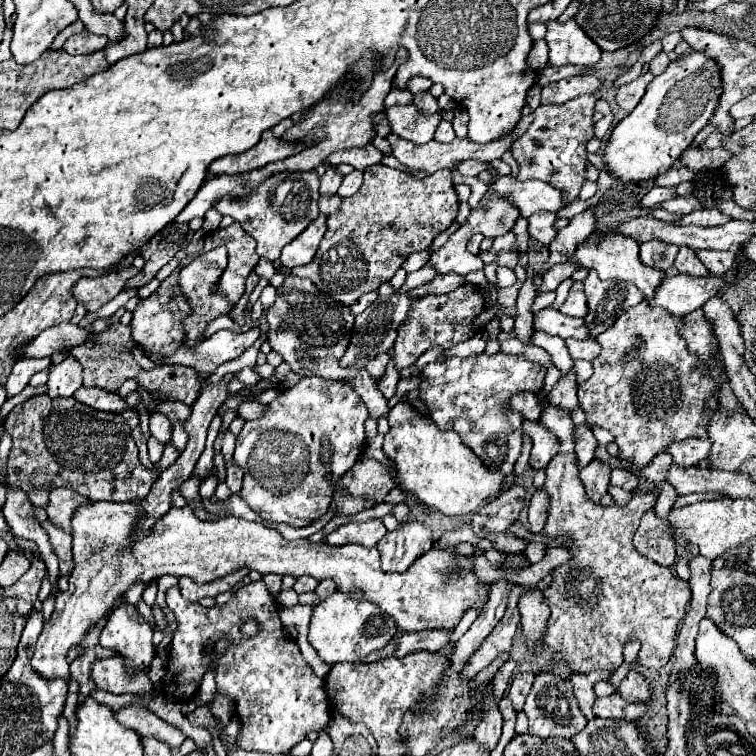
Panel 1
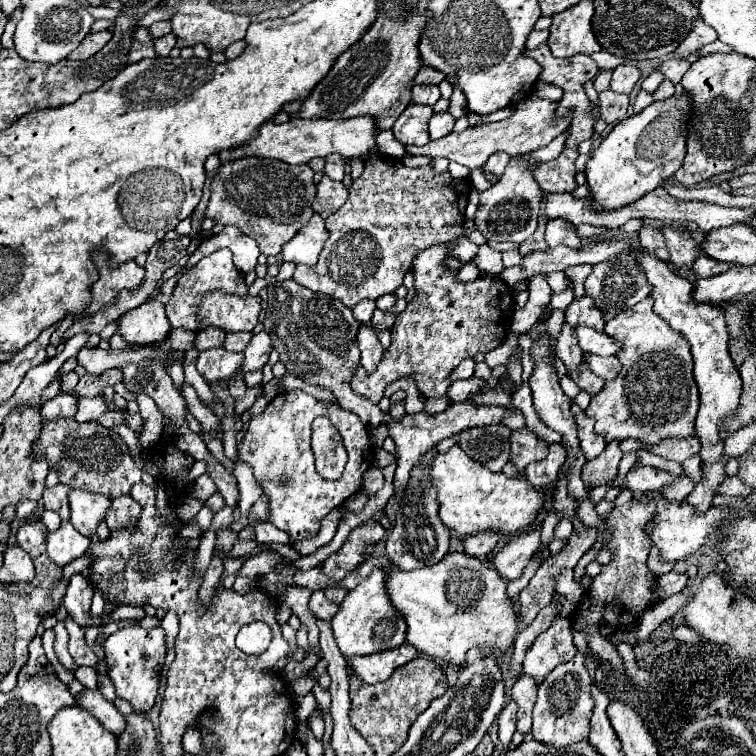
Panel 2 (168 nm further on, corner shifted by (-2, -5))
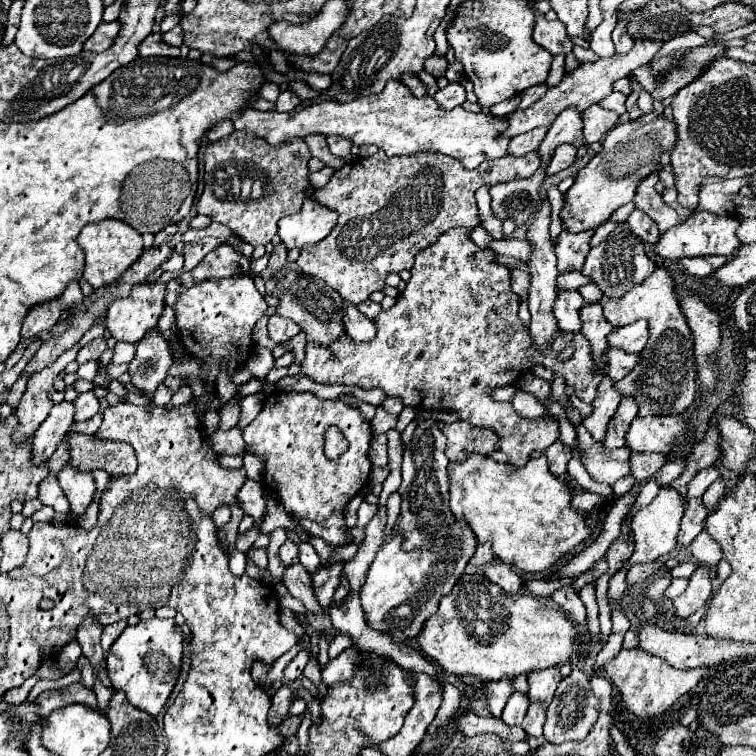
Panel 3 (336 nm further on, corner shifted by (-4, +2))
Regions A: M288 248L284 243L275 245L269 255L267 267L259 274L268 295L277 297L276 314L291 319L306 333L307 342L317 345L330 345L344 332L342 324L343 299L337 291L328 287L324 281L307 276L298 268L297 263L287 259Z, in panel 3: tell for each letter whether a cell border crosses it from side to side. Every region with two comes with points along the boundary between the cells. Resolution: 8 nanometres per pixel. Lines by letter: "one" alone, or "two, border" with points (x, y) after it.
A: one

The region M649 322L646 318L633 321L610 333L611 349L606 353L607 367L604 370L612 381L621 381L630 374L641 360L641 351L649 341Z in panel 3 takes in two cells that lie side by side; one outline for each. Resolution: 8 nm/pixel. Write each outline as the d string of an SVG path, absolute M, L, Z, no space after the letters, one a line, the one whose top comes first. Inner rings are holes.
M642 318L610 333L609 344L611 348L622 349L627 353L641 354L649 341L649 336L649 322L646 318Z
M611 348L606 353L607 367L604 370L612 381L621 381L630 374L634 366L641 360L639 353L627 353L622 349Z

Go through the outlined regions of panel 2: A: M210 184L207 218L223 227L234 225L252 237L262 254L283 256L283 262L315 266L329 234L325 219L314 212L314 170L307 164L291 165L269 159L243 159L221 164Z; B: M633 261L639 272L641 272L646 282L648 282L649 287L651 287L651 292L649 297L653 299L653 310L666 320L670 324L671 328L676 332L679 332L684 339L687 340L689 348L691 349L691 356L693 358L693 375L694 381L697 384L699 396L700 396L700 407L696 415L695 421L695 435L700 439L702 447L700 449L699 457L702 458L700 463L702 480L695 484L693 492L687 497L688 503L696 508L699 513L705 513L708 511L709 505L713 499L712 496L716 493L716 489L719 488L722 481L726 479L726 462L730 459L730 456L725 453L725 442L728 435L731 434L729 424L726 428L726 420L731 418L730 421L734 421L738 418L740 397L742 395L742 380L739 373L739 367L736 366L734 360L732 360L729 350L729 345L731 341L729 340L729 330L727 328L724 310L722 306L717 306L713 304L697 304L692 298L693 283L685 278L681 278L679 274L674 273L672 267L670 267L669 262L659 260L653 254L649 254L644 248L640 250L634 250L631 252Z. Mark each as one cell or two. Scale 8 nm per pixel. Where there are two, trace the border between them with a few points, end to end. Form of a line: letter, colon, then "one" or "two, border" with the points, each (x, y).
A: two, border (314, 212), (311, 218), (282, 247), (281, 254)
B: one

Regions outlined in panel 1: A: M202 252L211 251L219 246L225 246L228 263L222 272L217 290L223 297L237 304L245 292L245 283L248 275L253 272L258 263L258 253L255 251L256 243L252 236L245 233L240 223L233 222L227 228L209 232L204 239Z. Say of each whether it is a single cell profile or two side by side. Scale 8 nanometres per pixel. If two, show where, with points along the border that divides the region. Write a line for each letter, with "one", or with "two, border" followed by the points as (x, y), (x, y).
A: one

